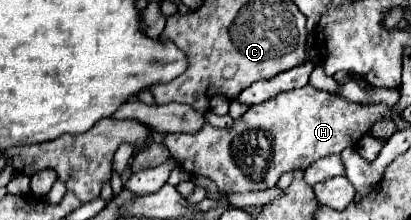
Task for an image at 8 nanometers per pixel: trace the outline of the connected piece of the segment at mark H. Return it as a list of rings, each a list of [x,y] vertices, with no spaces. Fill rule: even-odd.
[[[306,84],[304,88],[294,88],[294,90],[282,92],[282,94],[274,96],[274,98],[262,102],[262,104],[250,106],[250,108],[236,120],[236,124],[234,124],[232,130],[214,130],[214,128],[212,128],[212,130],[204,130],[204,128],[202,128],[198,134],[168,134],[166,140],[164,140],[164,144],[166,144],[166,148],[170,150],[172,158],[174,158],[186,172],[190,172],[190,174],[194,174],[194,176],[206,176],[206,178],[214,180],[214,184],[218,186],[220,192],[226,192],[226,194],[244,194],[244,192],[268,190],[268,188],[276,186],[276,182],[280,180],[280,176],[282,176],[284,172],[288,172],[288,170],[298,170],[298,168],[300,168],[300,170],[306,170],[312,162],[316,162],[316,160],[320,160],[320,158],[324,158],[324,156],[340,154],[344,148],[356,146],[356,144],[360,142],[360,138],[370,130],[370,126],[372,126],[378,118],[384,118],[386,112],[390,112],[390,106],[388,106],[388,104],[368,104],[368,106],[364,106],[364,104],[354,104],[354,102],[350,102],[350,100],[338,96],[338,94],[330,94],[330,92],[326,92],[326,90],[318,90],[318,88],[310,86],[310,84]]]

